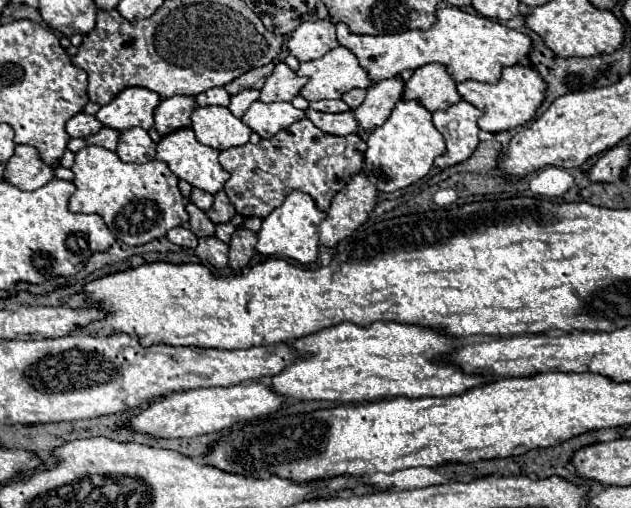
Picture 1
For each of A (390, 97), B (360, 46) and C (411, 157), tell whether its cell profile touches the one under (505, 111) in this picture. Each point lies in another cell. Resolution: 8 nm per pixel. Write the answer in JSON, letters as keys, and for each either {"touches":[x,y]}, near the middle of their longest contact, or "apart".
{"A":"apart","B":{"touches":[488,82]},"C":"apart"}

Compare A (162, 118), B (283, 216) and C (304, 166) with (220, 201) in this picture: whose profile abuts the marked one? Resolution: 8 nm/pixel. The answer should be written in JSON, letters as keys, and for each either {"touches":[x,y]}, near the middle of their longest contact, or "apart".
{"A":"apart","B":"apart","C":{"touches":[230,201]}}

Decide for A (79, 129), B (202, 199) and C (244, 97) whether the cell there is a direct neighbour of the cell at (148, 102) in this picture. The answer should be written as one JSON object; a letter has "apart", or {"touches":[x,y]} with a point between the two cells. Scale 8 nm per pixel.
{"A":{"touches":[99,120]},"B":"apart","C":"apart"}

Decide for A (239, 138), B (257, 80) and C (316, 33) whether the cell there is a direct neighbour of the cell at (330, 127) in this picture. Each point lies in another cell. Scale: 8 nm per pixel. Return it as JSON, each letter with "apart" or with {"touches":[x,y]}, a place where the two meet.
{"A":"apart","B":"apart","C":"apart"}

